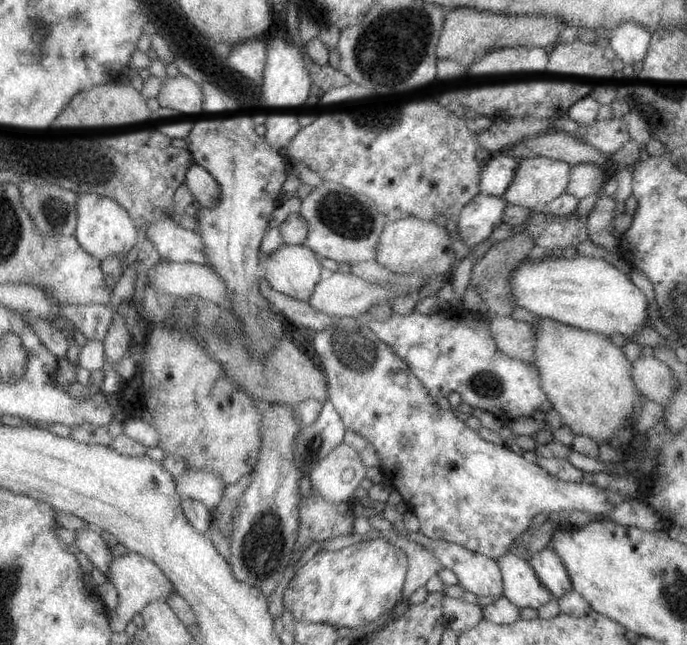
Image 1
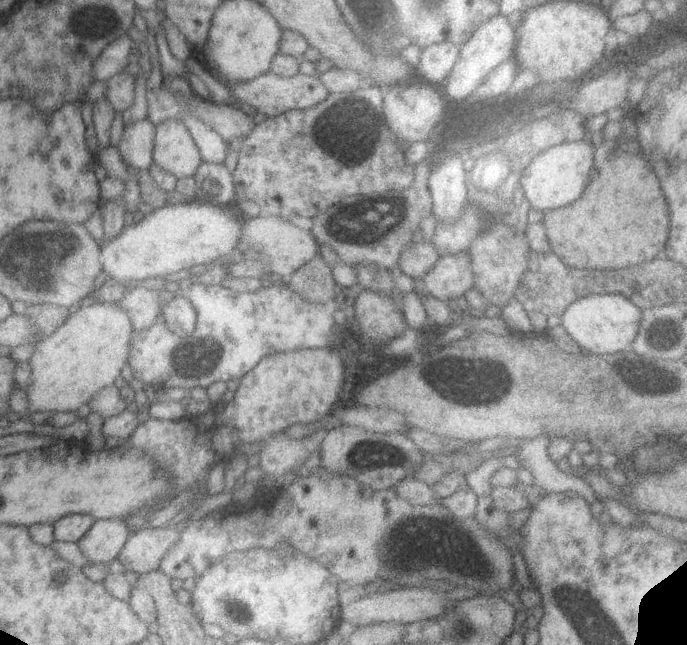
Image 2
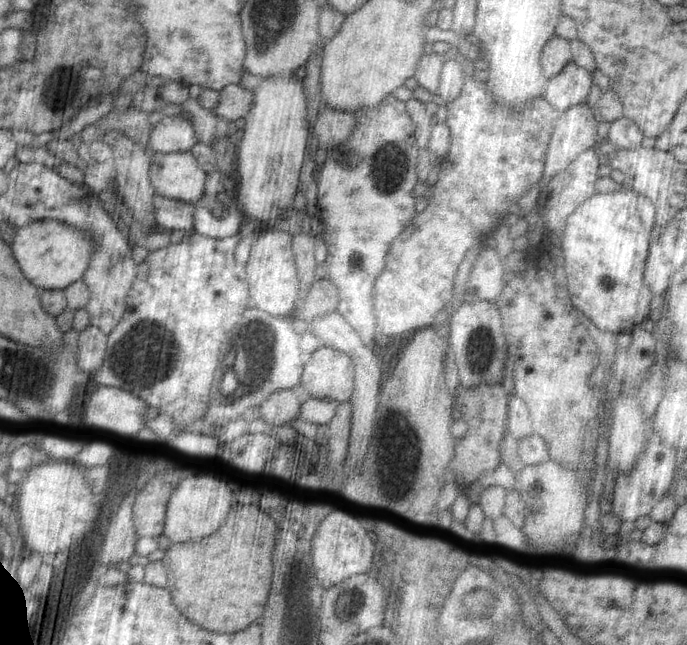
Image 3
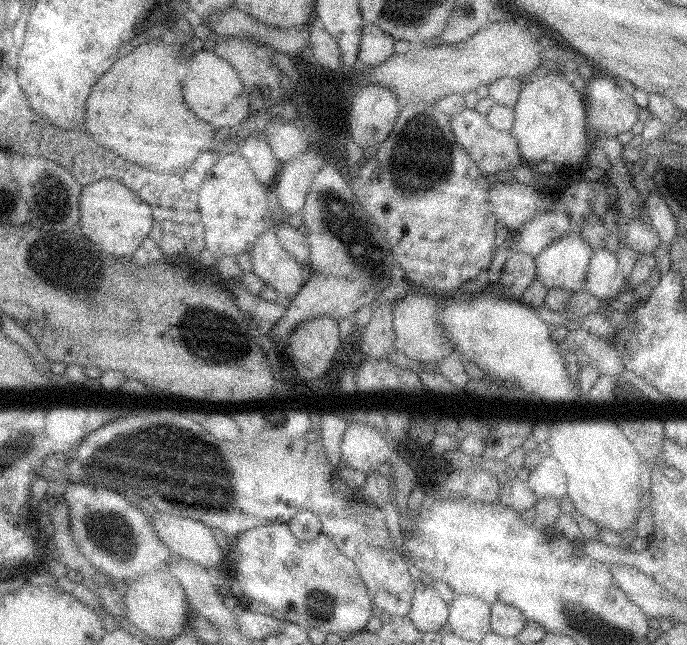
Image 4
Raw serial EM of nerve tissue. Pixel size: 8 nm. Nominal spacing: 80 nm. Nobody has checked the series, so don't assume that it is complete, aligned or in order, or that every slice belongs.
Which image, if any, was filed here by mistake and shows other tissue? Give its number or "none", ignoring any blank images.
none

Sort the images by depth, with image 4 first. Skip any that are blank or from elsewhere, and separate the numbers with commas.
4, 2, 3, 1

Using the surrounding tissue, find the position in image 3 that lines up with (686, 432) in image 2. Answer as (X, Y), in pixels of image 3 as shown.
(449, 631)

